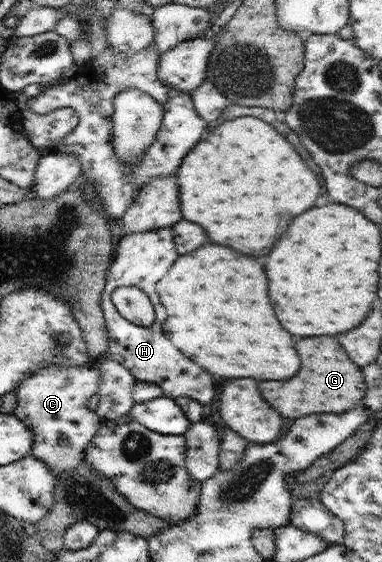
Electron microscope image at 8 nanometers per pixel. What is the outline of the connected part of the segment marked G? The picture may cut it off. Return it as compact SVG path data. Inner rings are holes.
M320 335L320 337L306 337L298 341L298 353L302 359L300 371L288 381L272 381L268 391L268 381L262 381L260 393L262 397L274 405L282 417L298 419L310 413L344 413L352 407L358 407L366 395L366 383L362 377L360 367L352 363L340 347L336 337Z

